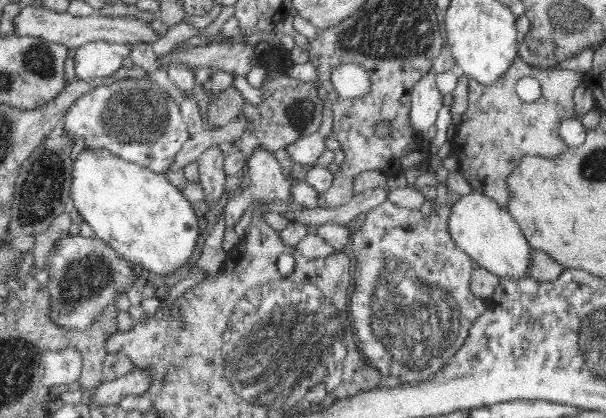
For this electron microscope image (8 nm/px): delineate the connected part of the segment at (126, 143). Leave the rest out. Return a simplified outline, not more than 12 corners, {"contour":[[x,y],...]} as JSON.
{"contour":[[149,78],[95,82],[65,113],[71,144],[165,174],[191,136]]}

